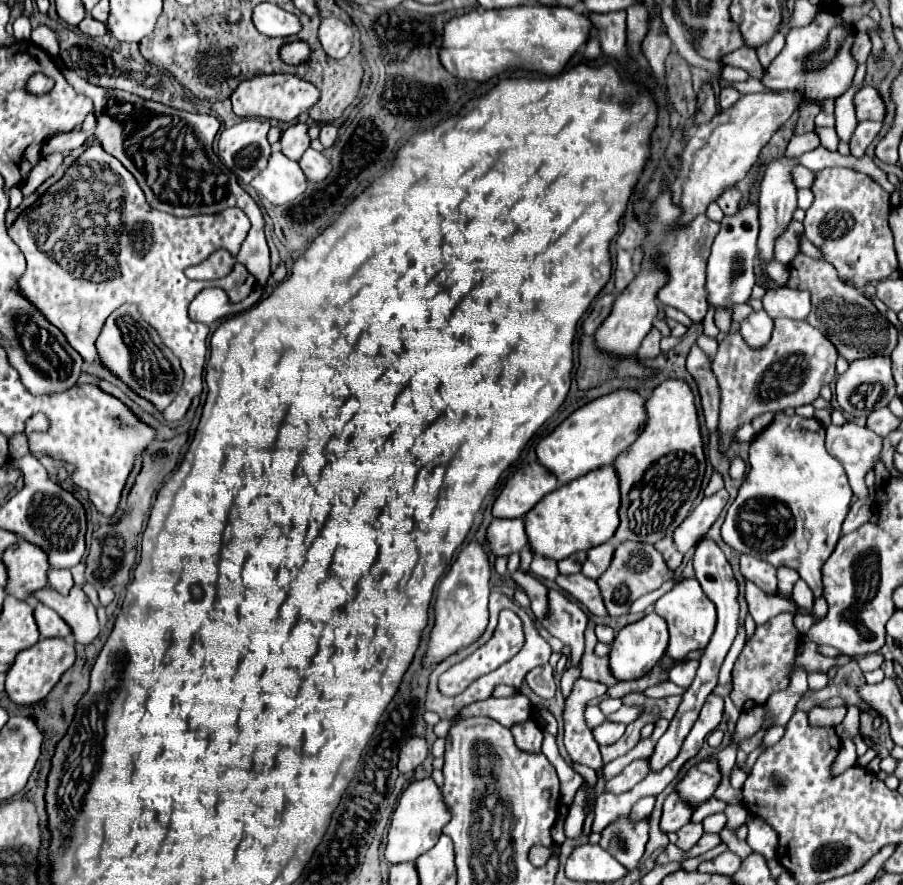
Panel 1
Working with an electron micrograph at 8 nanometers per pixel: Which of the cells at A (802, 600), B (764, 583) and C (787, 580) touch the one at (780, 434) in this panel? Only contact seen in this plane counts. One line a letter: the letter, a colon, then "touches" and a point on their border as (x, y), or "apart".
A: touches (809, 587)
B: touches (759, 558)
C: touches (791, 568)

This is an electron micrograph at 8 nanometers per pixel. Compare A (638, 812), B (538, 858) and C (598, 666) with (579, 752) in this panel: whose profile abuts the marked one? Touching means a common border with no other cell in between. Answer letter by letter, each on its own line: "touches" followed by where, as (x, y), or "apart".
A: apart
B: apart
C: touches (595, 680)

